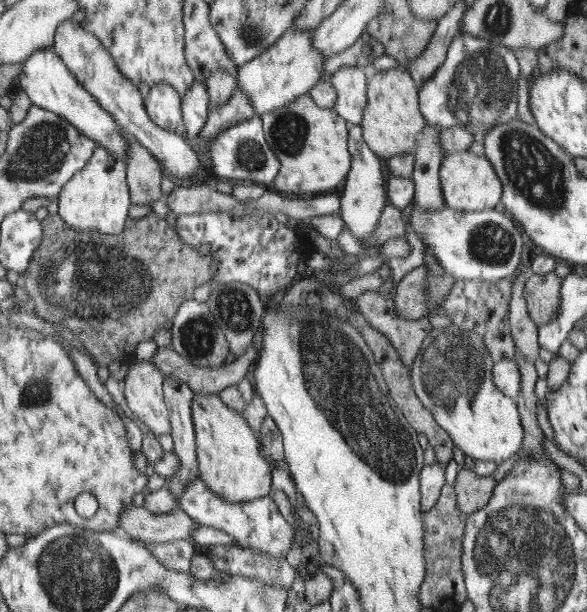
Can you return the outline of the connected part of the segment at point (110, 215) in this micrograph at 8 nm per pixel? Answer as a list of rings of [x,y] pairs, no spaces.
[[[98,146],[88,160],[87,166],[78,171],[57,196],[58,214],[70,229],[101,234],[120,234],[130,208],[126,184],[126,164],[124,159],[114,157],[106,148]]]

